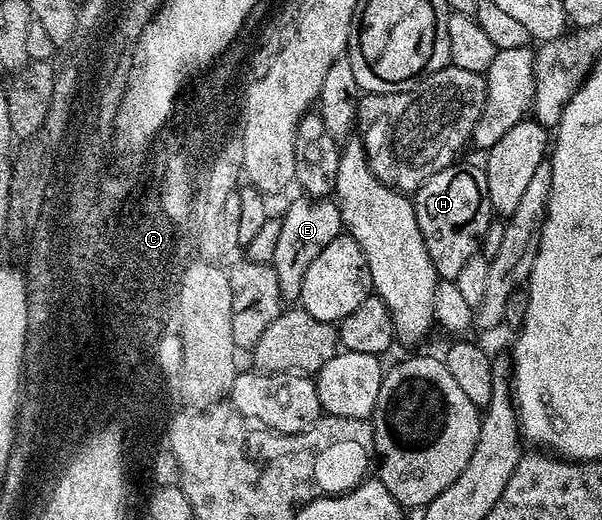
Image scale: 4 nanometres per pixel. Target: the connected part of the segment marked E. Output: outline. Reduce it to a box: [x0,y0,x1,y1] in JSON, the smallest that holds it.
[272,196,343,299]

